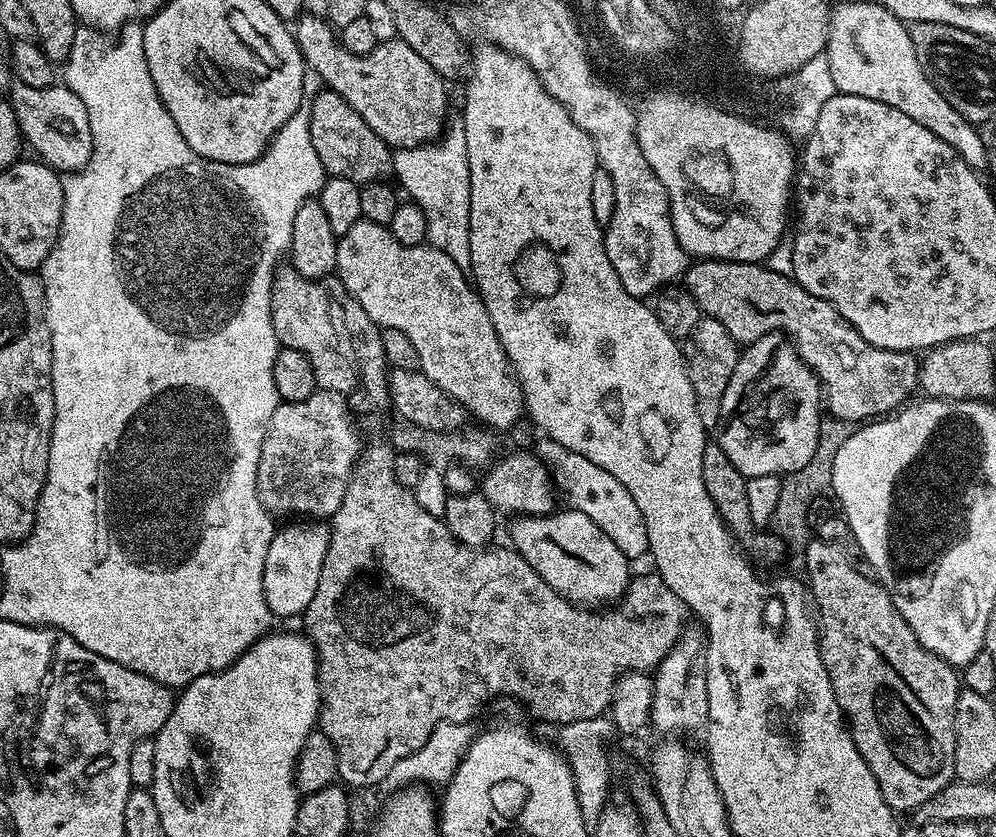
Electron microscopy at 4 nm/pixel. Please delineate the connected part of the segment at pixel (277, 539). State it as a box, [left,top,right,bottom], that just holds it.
[262,518,330,618]

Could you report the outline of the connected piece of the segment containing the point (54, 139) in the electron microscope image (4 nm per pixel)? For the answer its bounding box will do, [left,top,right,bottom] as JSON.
[10,80,92,174]

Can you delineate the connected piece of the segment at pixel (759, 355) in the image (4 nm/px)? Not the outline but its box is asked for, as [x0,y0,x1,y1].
[718,332,822,478]

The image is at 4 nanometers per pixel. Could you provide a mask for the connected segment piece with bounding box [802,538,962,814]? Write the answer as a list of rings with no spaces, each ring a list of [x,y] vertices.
[[[812,538],[808,547],[802,553],[802,559],[804,559],[804,568],[808,571],[806,580],[810,585],[810,596],[814,601],[815,611],[816,608],[820,611],[820,624],[818,620],[820,657],[826,666],[826,674],[830,674],[830,682],[834,686],[836,701],[841,712],[844,713],[845,721],[854,738],[854,746],[858,746],[858,754],[862,754],[866,766],[870,766],[874,778],[880,783],[882,798],[886,798],[886,802],[892,807],[893,812],[897,814],[903,814],[903,812],[915,813],[916,809],[923,806],[927,800],[934,798],[934,794],[941,792],[947,784],[953,783],[956,775],[954,770],[954,746],[956,745],[954,706],[958,702],[958,694],[962,687],[961,677],[953,665],[934,654],[930,654],[930,650],[926,650],[922,646],[922,642],[918,642],[914,630],[910,630],[906,618],[902,618],[902,614],[894,606],[891,594],[884,589],[884,585],[869,575],[867,571],[864,571],[865,573],[859,572],[856,569],[857,565],[849,560],[839,544],[830,540]]]

